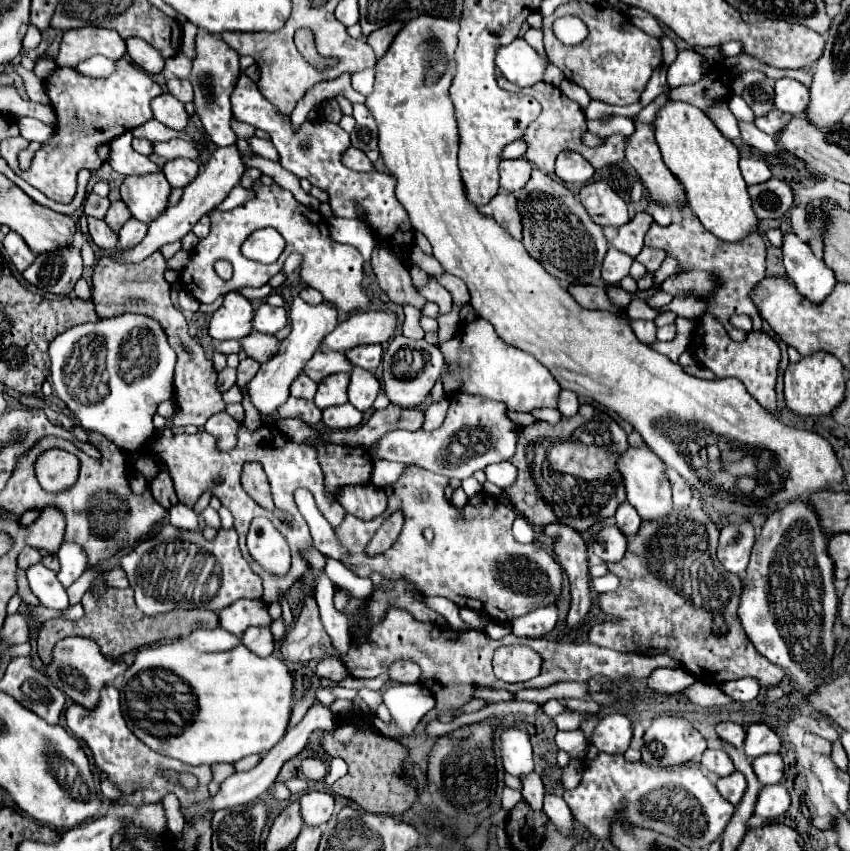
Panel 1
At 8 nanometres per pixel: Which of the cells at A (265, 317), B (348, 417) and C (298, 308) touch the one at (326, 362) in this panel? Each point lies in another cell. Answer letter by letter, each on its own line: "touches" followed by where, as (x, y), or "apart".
A: apart
B: apart
C: touches (308, 360)

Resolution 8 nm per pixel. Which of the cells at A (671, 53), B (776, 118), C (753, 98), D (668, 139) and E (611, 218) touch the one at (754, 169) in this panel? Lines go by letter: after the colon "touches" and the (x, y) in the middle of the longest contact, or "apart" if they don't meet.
A: apart
B: apart
C: apart
D: touches (740, 171)
E: apart

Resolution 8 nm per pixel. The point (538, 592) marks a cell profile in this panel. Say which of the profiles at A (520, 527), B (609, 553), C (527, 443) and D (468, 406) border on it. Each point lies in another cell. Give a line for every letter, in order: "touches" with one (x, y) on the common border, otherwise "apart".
A: touches (515, 537)
B: apart
C: touches (512, 506)
D: touches (429, 470)

